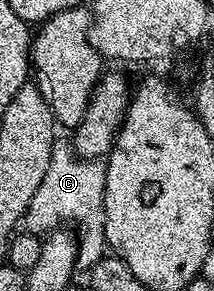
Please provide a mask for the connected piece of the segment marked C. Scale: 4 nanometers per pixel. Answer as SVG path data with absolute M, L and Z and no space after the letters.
M60 138L53 140L49 168L27 206L22 223L25 230L41 237L71 225L77 238L77 268L88 271L105 258L108 249L104 209L107 164L101 160L82 159L76 155L75 148L67 138Z

